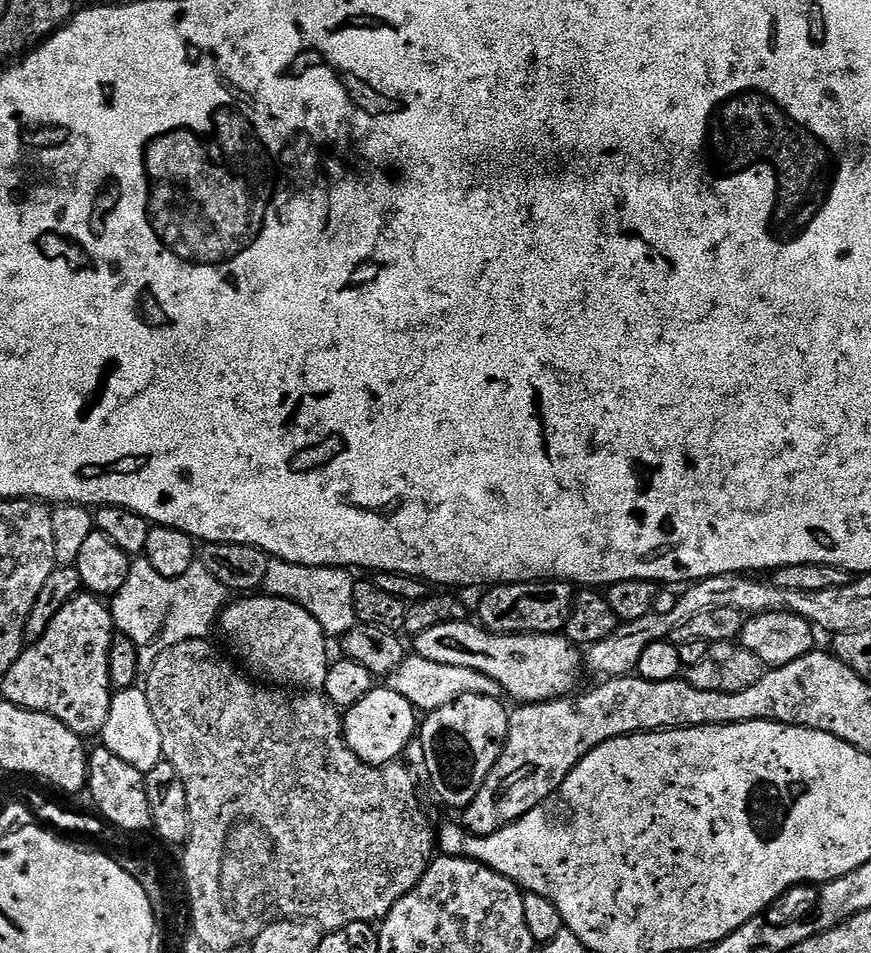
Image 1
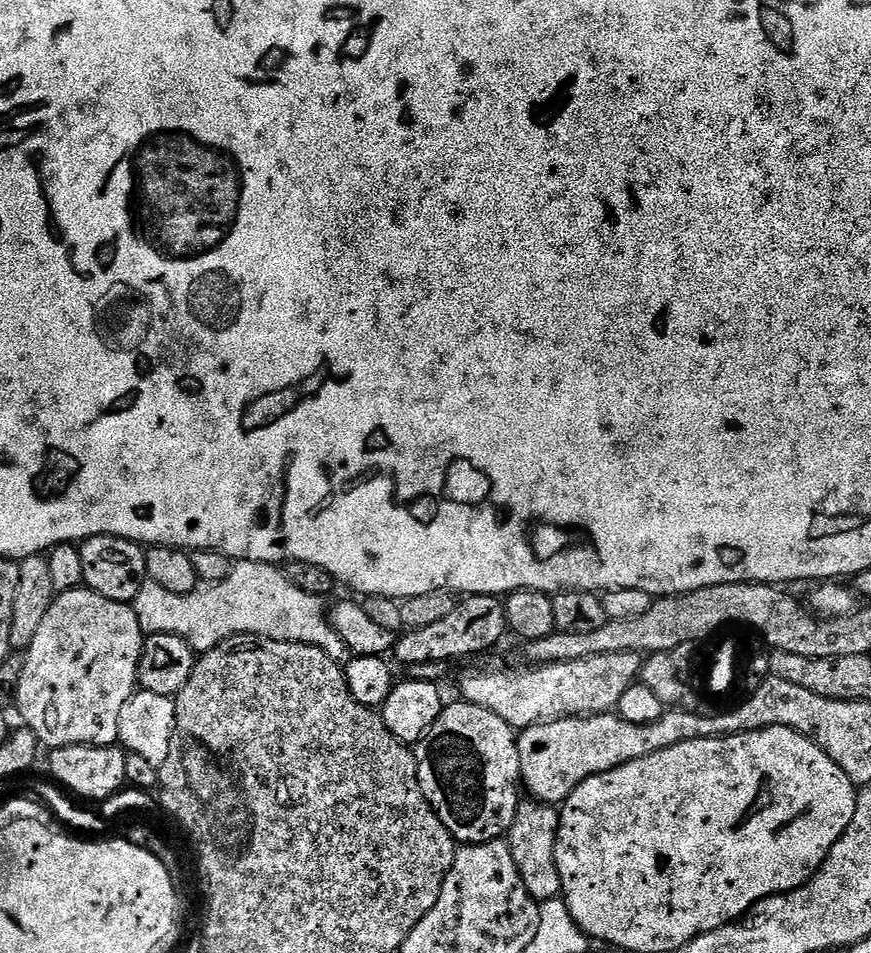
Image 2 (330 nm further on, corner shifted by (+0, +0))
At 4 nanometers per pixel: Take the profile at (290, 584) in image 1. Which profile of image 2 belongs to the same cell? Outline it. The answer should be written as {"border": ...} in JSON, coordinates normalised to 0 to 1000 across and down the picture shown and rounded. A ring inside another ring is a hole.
{"border":[[[278,588],[268,591],[265,602],[255,611],[227,615],[218,623],[195,623],[181,611],[169,608],[150,636],[161,660],[170,667],[200,665],[227,686],[240,684],[266,667],[303,667],[319,674],[355,676],[390,695],[401,682],[381,660],[379,642],[372,634],[369,626],[342,619],[330,599],[318,593]]]}

